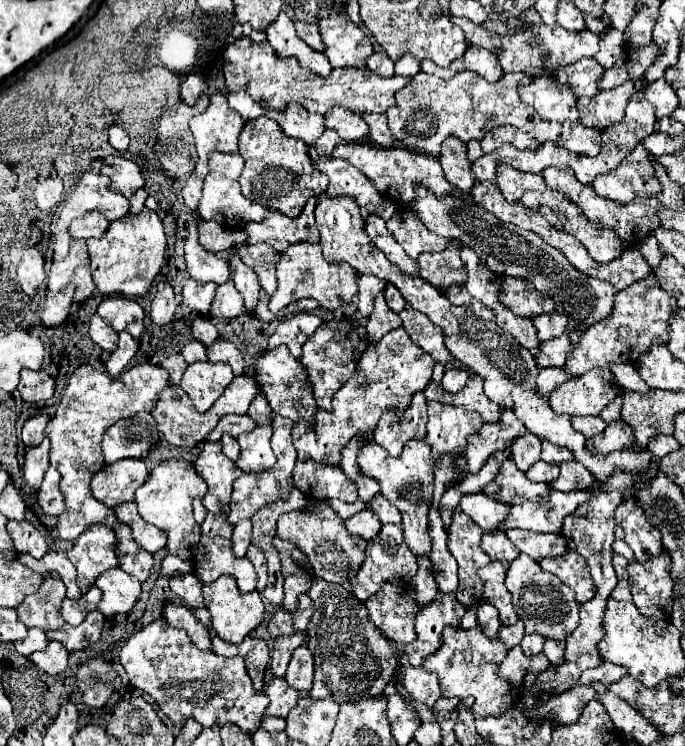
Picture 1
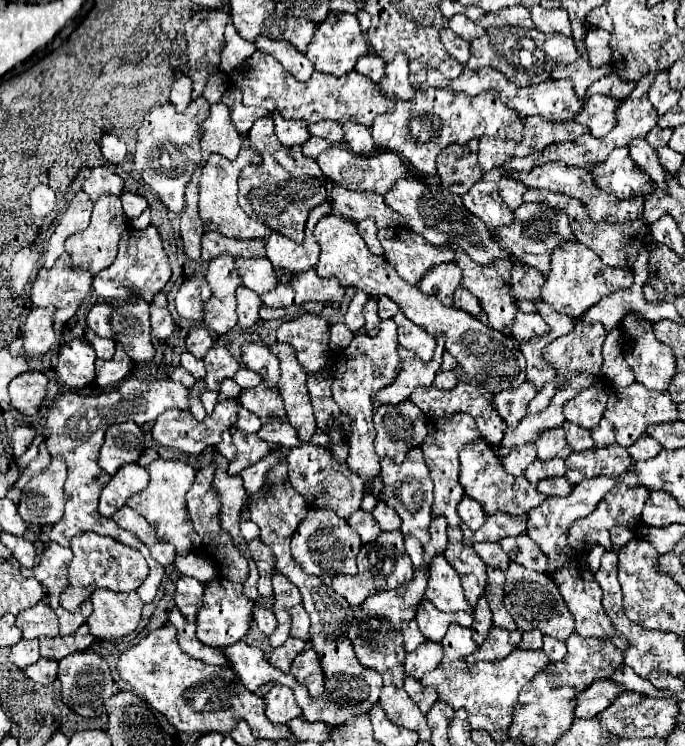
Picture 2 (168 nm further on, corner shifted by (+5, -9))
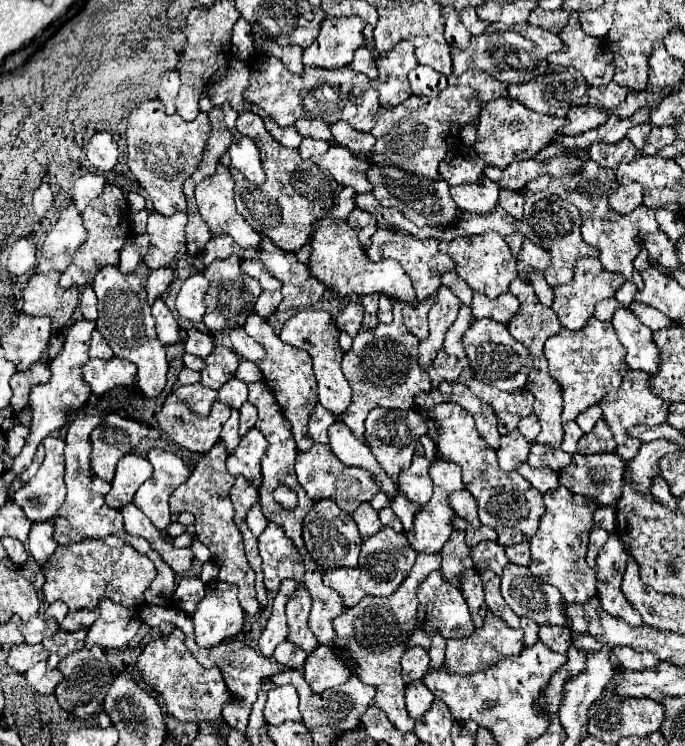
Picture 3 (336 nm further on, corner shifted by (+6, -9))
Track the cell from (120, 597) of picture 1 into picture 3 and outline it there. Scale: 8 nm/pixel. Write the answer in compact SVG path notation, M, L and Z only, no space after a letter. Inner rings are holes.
M107 598L99 600L99 612L99 618L87 628L87 648L123 648L131 642L131 638L137 634L141 626L137 610L123 608Z

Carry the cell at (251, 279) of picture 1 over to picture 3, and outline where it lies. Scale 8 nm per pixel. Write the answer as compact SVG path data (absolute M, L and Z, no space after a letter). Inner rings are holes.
M251 312L247 316L247 322L245 322L243 328L253 340L257 340L259 344L265 346L267 356L265 356L265 360L259 360L257 366L263 372L265 384L273 390L285 418L291 422L291 430L293 430L293 436L297 440L297 448L301 452L309 450L313 446L313 442L311 442L311 438L307 434L307 422L309 422L309 416L311 416L311 412L313 412L313 408L315 408L315 404L319 400L317 398L317 382L315 382L315 376L313 376L309 354L281 342L279 336L273 332L273 328L263 318L259 318L259 314L255 314L255 312Z

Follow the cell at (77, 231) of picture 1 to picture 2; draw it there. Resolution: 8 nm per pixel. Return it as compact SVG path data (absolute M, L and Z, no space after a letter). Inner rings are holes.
M101 195L94 204L90 226L82 230L80 234L74 234L66 242L66 252L72 256L72 266L86 270L90 274L96 274L110 266L116 260L118 254L118 242L122 232L128 228L128 216L124 214L121 200L115 195Z

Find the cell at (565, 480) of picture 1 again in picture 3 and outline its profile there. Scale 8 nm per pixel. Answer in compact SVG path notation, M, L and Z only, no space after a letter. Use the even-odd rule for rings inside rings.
M527 462L519 468L519 474L523 478L527 478L539 492L547 492L547 490L557 490L559 484L559 474L549 470L549 468L531 468Z

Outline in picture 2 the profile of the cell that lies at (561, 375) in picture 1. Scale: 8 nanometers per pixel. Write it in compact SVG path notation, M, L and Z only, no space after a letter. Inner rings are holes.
M524 382L520 388L508 388L492 396L492 404L508 428L516 428L518 422L526 416L526 406L536 394L536 388L530 382Z

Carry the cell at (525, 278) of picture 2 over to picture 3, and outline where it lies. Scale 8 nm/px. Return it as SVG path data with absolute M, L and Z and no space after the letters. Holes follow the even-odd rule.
M525 240L521 246L521 252L517 256L517 272L525 280L531 270L545 272L551 266L551 254L543 250L541 246Z

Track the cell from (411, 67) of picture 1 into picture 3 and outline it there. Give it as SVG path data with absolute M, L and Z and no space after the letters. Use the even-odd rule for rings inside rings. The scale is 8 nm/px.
M399 42L391 52L377 58L379 78L371 86L381 94L381 106L391 108L411 96L407 72L417 66L411 42Z

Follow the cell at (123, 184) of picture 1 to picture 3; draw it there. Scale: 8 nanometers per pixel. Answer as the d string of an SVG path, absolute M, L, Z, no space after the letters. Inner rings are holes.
M85 174L75 180L73 200L75 200L79 212L83 212L85 206L101 194L103 186L105 186L105 178L101 174Z

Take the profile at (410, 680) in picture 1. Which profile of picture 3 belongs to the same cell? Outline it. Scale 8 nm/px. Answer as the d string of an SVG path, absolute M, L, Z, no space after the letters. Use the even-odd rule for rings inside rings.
M419 680L419 682L411 682L407 684L407 692L405 692L405 706L409 710L409 716L413 720L421 718L429 706L433 704L433 694L429 692L429 688Z

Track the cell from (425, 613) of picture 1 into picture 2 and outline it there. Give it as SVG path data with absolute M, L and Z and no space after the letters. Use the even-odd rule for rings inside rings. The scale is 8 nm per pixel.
M424 642L414 652L406 654L406 660L404 660L406 676L422 678L426 672L434 670L440 664L440 660L442 660L442 646L434 642Z

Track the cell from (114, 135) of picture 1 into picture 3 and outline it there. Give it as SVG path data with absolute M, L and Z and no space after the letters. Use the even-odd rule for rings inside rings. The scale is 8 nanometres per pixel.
M97 132L87 144L87 160L99 170L113 170L117 156L117 142L109 132Z

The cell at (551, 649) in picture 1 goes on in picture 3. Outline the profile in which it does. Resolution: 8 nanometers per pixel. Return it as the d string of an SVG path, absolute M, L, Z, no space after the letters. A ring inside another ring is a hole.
M539 626L539 640L549 646L551 650L557 650L561 654L565 654L571 646L571 632L569 628L563 626Z

